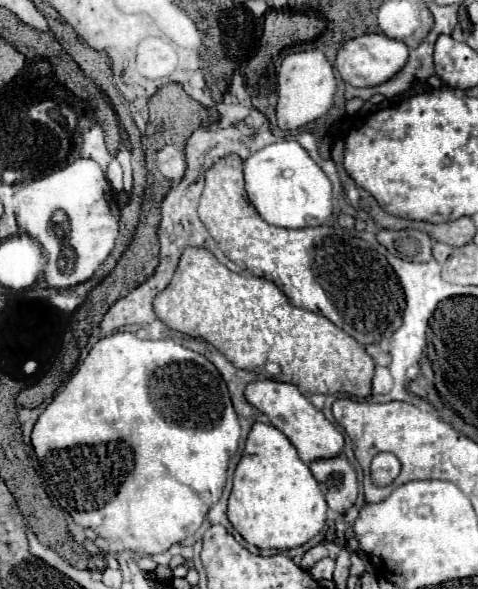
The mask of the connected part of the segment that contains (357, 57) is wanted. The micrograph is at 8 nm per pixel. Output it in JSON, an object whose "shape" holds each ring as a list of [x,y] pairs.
{"shape":[[[362,35],[346,41],[336,55],[336,69],[340,77],[352,87],[376,87],[398,73],[408,59],[408,47],[402,41],[386,35]]]}

